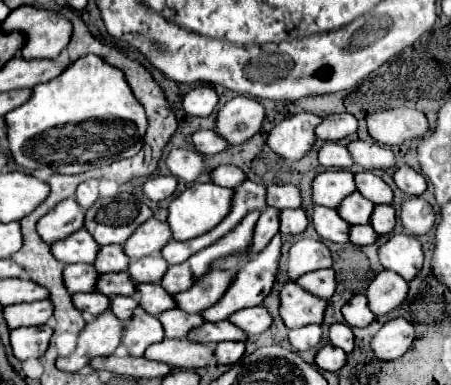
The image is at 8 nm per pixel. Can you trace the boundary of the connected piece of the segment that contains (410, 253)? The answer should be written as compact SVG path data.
M393 235L385 245L381 245L379 259L385 269L391 269L399 273L405 281L411 281L421 271L425 255L421 243L415 237Z

